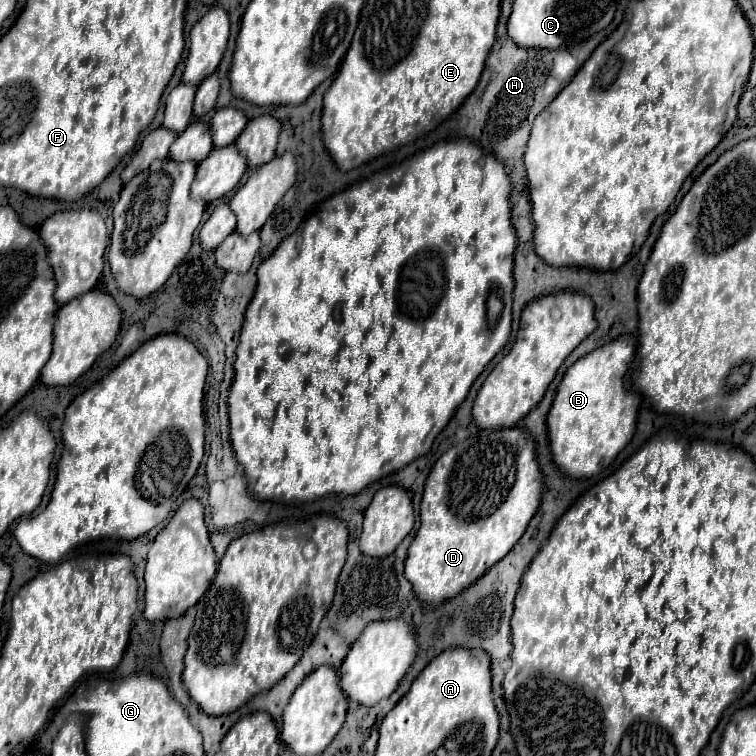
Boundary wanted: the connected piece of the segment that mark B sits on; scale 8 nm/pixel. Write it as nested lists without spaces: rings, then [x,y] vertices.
[[[618,337],[568,367],[548,411],[548,441],[556,467],[570,479],[598,475],[630,443],[636,429],[640,395],[628,393],[624,375],[634,359],[634,339]]]

